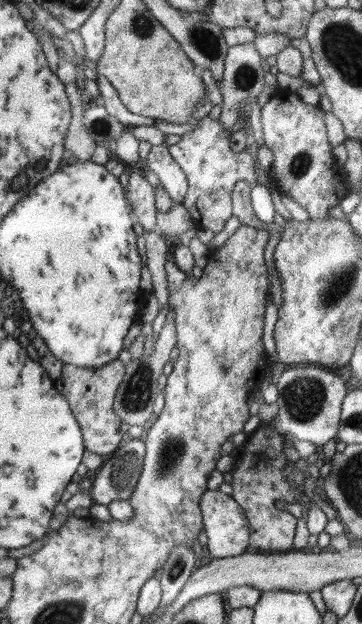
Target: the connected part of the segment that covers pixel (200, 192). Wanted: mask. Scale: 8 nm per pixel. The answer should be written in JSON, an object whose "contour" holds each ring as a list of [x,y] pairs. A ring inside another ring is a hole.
{"contour":[[[206,115],[193,130],[181,136],[179,143],[169,147],[172,158],[180,165],[188,181],[188,190],[181,202],[193,218],[195,229],[211,230],[216,234],[233,215],[231,194],[234,185],[244,180],[256,184],[255,158],[244,149],[236,153],[230,147],[231,132],[225,131],[218,119]]]}

